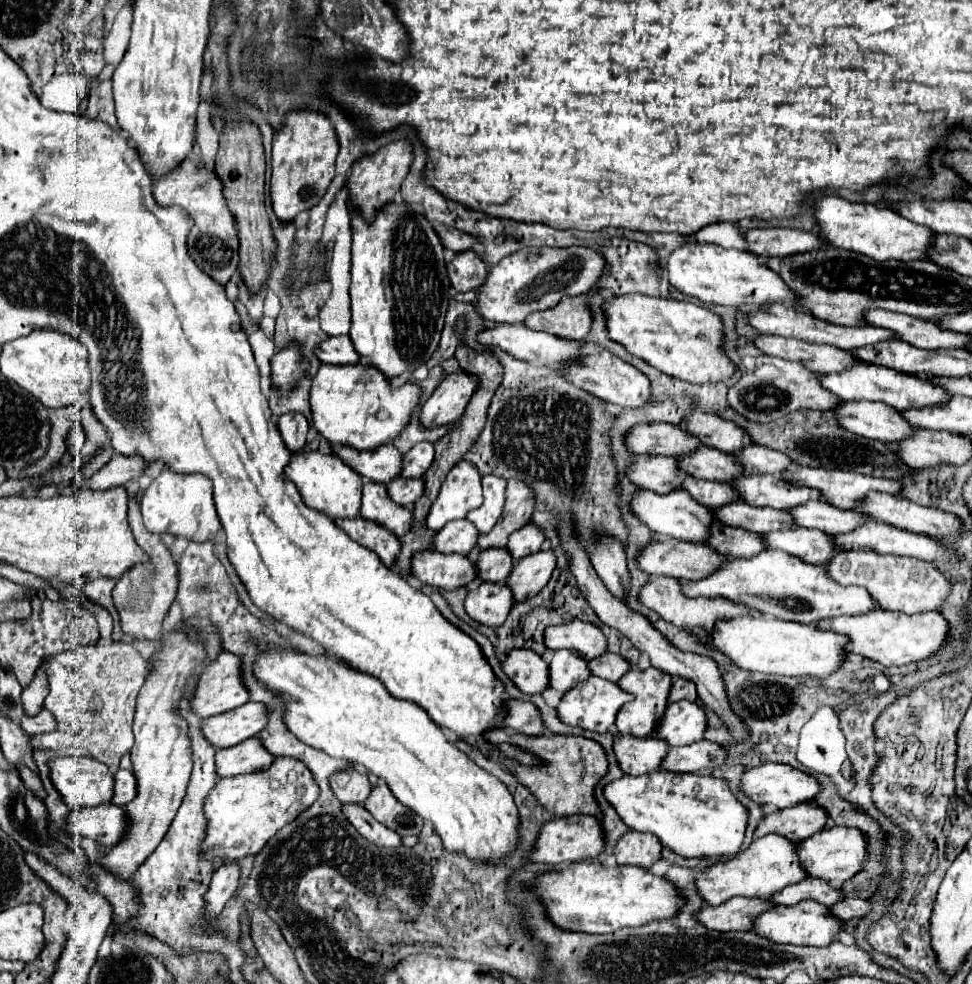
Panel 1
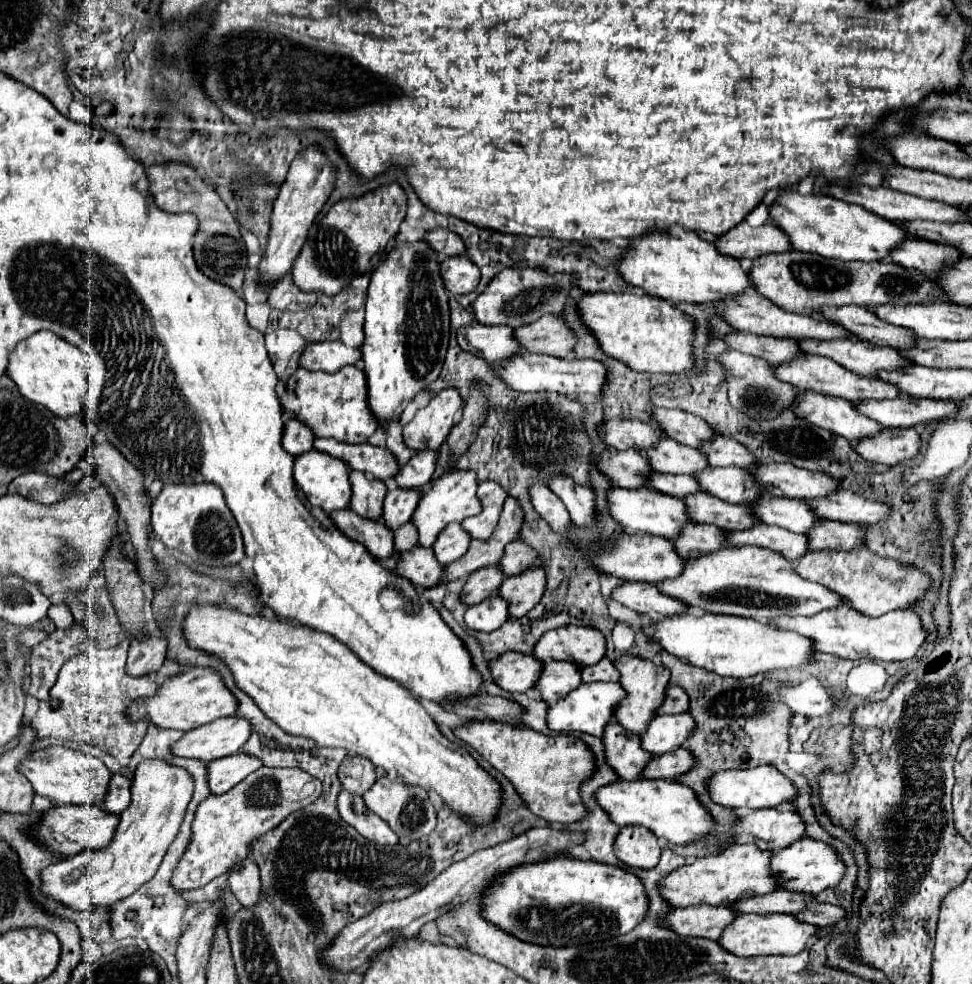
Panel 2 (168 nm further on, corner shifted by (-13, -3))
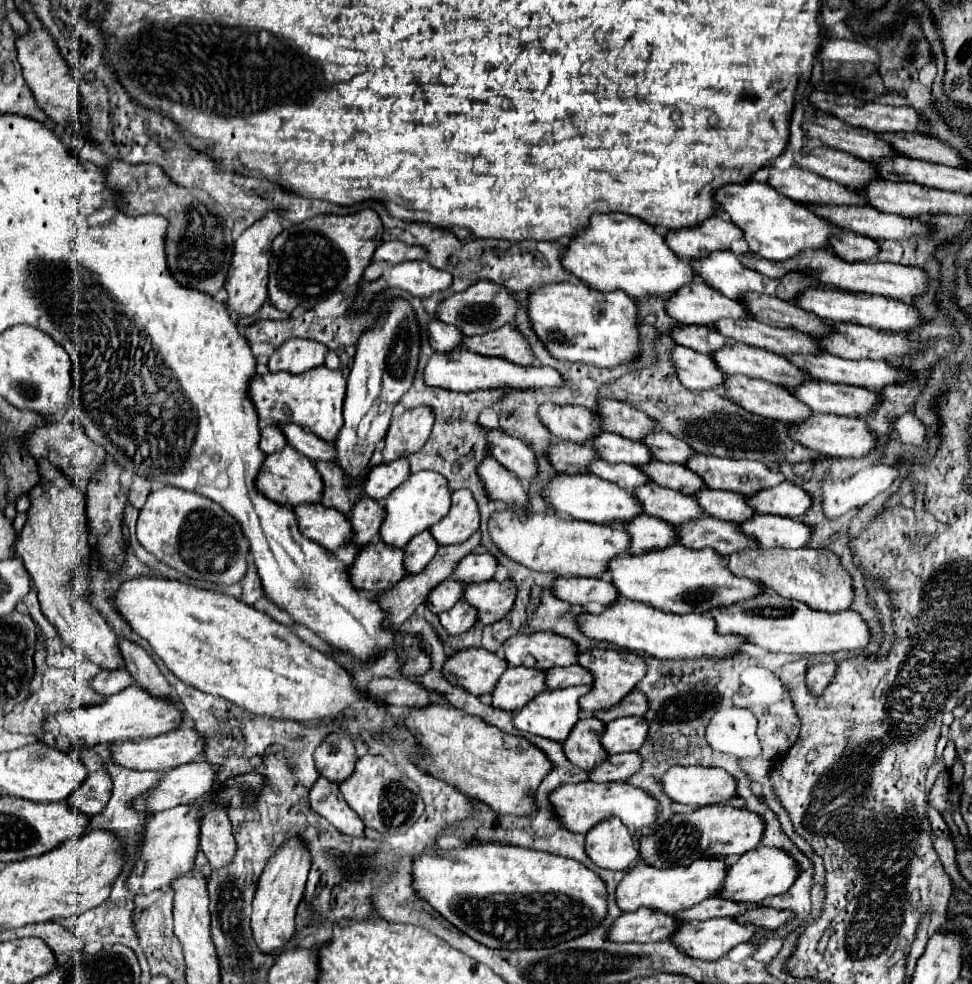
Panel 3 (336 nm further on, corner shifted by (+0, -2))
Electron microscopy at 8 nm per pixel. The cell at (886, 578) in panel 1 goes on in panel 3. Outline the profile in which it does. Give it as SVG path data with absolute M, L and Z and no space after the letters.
M758 548L758 552L734 552L728 556L730 570L736 576L746 576L762 582L784 598L794 598L824 612L848 610L854 602L852 574L842 566L840 558L828 548Z

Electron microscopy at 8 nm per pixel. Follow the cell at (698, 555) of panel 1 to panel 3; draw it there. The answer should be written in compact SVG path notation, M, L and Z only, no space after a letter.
M512 510L498 512L488 524L492 540L512 560L538 570L552 572L558 576L588 576L598 578L608 572L608 564L614 556L630 552L630 534L624 528L602 526L580 520L564 520L556 514L528 514L526 522L520 522Z

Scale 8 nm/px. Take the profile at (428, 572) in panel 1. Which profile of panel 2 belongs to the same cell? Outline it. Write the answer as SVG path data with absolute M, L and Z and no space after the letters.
M413 547L405 553L399 553L395 575L409 579L415 587L435 587L441 581L443 565L435 561L435 553L425 547Z

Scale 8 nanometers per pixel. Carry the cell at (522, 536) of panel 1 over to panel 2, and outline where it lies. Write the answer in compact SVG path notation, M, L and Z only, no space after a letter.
M515 539L515 541L507 543L507 551L503 553L503 557L499 561L499 567L507 577L513 577L513 575L519 575L525 569L529 569L529 565L535 559L537 559L535 551L527 549L527 545L523 541Z

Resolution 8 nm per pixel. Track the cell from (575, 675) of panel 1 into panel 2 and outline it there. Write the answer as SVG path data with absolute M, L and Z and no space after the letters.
M549 661L543 665L535 689L541 693L541 701L553 705L581 683L583 681L581 681L579 667L571 665L569 661Z

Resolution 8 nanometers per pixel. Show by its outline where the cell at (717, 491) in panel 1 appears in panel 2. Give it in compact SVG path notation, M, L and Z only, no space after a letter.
M651 473L651 487L659 493L667 493L673 497L685 497L687 493L699 491L699 483L687 475L667 475L667 473Z

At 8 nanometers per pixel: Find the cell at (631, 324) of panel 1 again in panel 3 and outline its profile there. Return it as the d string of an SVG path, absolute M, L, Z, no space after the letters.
M582 282L548 284L530 294L528 312L536 334L558 360L616 368L640 356L640 308L626 292L598 292Z

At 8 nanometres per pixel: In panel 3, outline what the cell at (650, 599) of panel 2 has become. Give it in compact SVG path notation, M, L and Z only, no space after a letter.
M558 578L554 594L570 604L578 604L592 612L602 612L618 600L618 590L604 578Z

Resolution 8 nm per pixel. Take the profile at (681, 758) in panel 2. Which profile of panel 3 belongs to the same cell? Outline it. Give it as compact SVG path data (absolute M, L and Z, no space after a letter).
M638 752L614 754L606 760L606 764L594 768L590 772L590 780L594 782L624 782L632 774L642 768L642 756Z

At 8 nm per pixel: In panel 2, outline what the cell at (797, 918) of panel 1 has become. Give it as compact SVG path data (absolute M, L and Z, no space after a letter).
M747 913L747 915L739 915L735 917L735 921L731 921L731 925L727 925L727 929L723 929L721 937L717 939L717 943L727 951L727 953L735 953L737 957L755 957L755 955L787 955L787 953L799 953L811 937L815 937L817 927L815 925L807 925L797 921L791 915L757 915L757 913Z

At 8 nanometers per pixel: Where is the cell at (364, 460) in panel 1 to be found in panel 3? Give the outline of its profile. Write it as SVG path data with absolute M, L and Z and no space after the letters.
M286 424L282 426L284 436L290 446L294 446L298 452L308 456L310 460L326 460L326 462L336 462L336 448L334 442L324 442L312 432L306 432L304 428L298 428L296 424Z

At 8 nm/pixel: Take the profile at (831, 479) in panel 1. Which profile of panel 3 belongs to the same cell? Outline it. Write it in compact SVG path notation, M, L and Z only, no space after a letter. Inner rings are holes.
M698 454L694 460L688 460L686 466L702 476L708 488L740 492L744 496L754 496L764 488L778 486L784 482L782 472L770 470L762 462L754 460L732 460L732 458L716 458ZM732 488L758 488L758 490L732 490Z

